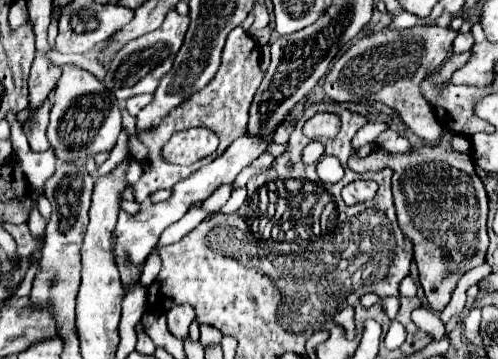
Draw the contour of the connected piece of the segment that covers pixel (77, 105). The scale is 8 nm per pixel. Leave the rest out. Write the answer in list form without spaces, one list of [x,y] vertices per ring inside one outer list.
[[[65,64],[53,94],[51,120],[47,126],[49,144],[61,162],[79,162],[83,166],[91,154],[113,150],[121,132],[121,110],[115,96],[107,94],[103,82],[91,72]]]

